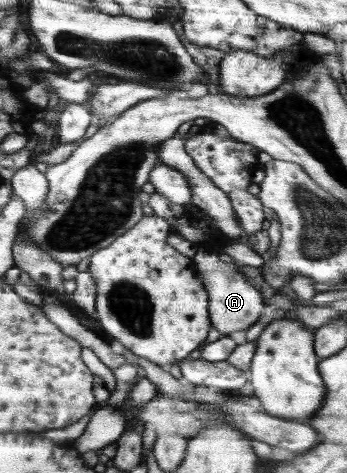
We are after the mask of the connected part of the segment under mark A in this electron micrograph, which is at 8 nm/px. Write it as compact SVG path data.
M198 248L193 261L200 270L200 276L208 288L208 296L211 297L211 319L216 335L230 335L237 330L247 330L251 325L260 320L264 308L264 298L260 287L256 286L242 271L232 262L221 262L218 252L205 252Z

